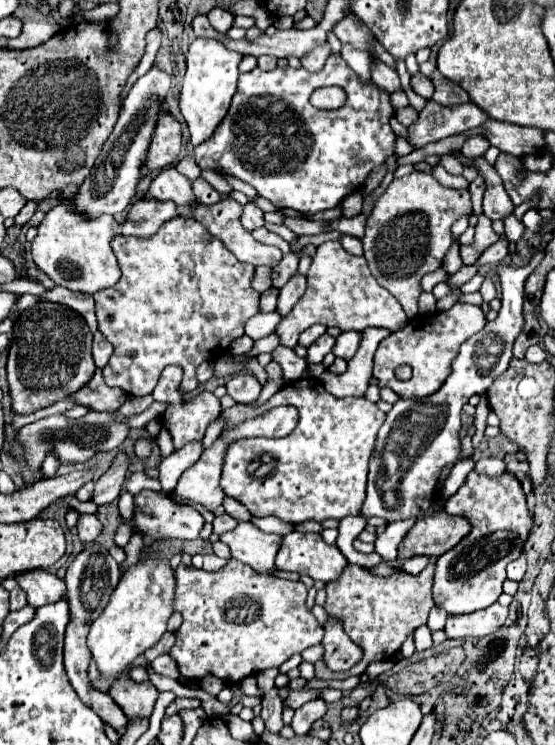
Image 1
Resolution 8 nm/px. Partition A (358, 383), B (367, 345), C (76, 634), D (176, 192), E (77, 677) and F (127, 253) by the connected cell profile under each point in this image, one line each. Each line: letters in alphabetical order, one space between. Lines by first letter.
A B
C E
D
F

